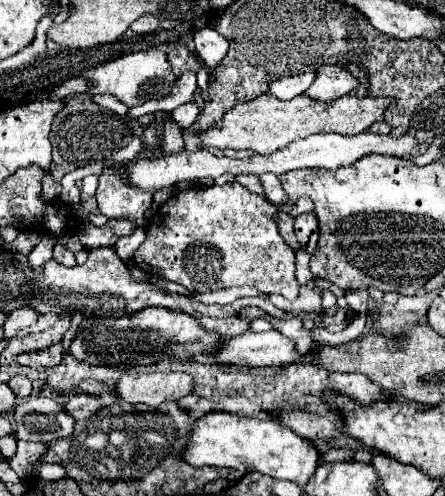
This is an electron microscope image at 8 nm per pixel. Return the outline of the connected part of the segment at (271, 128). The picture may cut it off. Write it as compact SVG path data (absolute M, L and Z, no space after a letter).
M262 94L246 104L236 104L230 112L214 122L206 130L198 130L196 136L200 146L212 146L218 150L252 150L256 154L274 154L276 150L286 148L286 144L306 138L320 132L338 132L344 136L354 136L368 130L376 120L384 118L384 110L390 104L390 98L356 98L346 94L330 104L320 104L308 96L296 96L292 100L278 100L270 94Z

